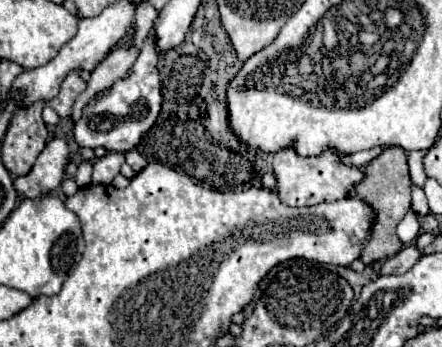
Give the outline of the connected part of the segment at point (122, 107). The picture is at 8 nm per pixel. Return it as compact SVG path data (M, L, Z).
M150 31L130 73L118 79L110 89L104 89L102 93L98 93L82 109L82 117L74 123L74 139L80 147L90 147L90 149L104 147L106 151L126 153L126 151L132 151L140 143L142 135L154 125L160 113L160 105L162 105L156 63L158 63L156 35L154 31Z

